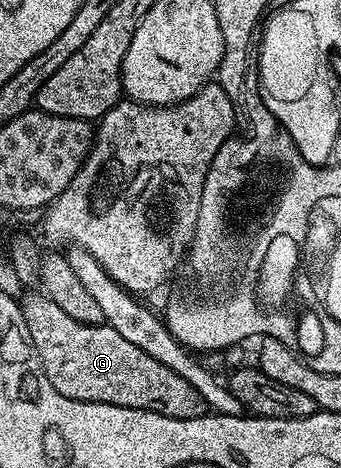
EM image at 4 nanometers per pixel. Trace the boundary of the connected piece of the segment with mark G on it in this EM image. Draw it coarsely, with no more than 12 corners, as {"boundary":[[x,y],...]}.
{"boundary":[[19,300],[62,397],[193,419],[202,393],[113,327]]}

